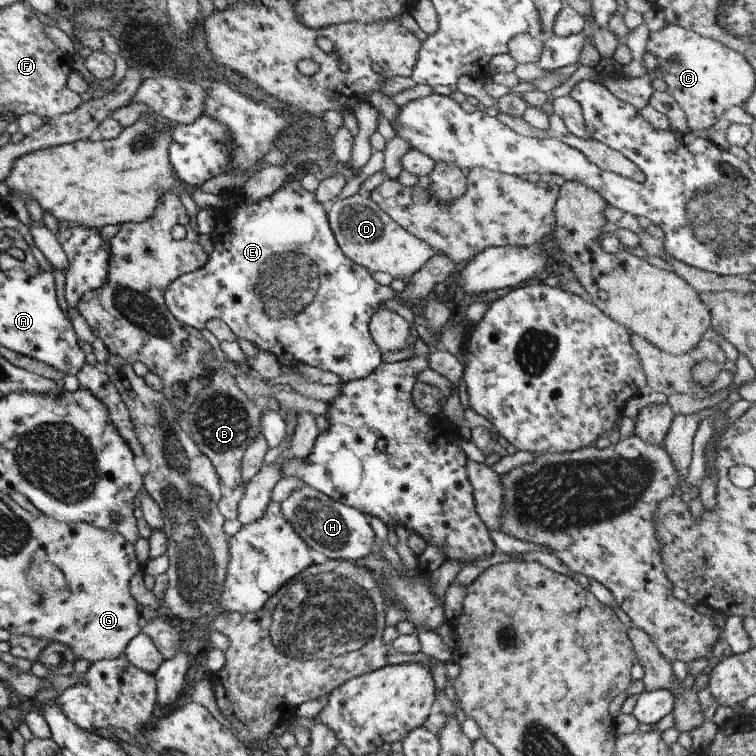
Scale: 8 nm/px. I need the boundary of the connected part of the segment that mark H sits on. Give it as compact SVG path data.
M305 485L293 490L279 503L279 508L295 534L309 548L321 552L328 559L357 561L372 552L374 532L367 517L356 508L331 500L310 486Z

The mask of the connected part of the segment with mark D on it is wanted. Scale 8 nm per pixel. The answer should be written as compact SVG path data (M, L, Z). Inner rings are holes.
M358 192L344 199L333 199L326 213L336 246L353 264L372 272L387 272L393 279L405 279L417 272L434 252L411 233L403 230L371 198Z

